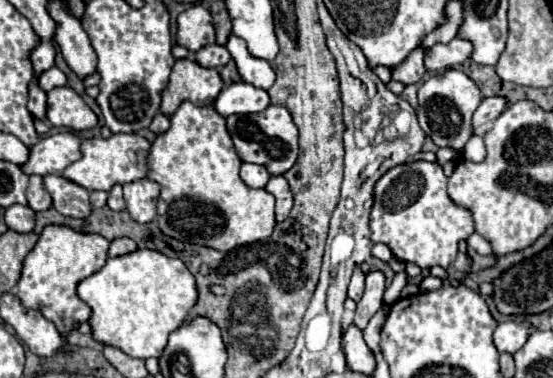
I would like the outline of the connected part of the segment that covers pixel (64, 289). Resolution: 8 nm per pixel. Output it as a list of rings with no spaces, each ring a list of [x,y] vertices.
[[[47,226],[41,232],[35,248],[23,260],[21,278],[17,284],[21,304],[41,312],[57,326],[61,336],[67,336],[91,316],[91,308],[77,296],[77,284],[105,266],[107,250],[109,240],[99,234],[83,234],[65,226]]]

